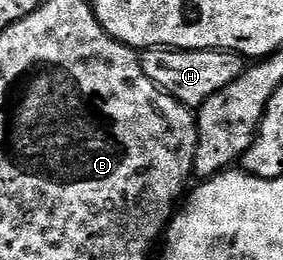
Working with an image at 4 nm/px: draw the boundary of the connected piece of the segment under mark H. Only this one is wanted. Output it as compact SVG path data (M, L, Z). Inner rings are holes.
M162 47L144 50L140 54L142 70L155 85L178 99L180 104L198 107L206 103L217 91L229 87L243 74L245 61L240 54L221 49L169 50Z

